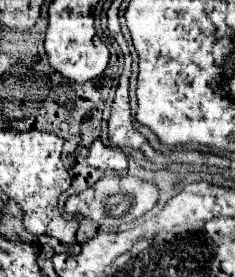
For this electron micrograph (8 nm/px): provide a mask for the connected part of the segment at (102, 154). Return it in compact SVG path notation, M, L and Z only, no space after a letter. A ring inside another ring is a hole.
M96 139L90 145L90 153L86 157L88 165L104 171L118 171L122 173L128 167L128 155L118 147L108 147L102 143L102 139Z

